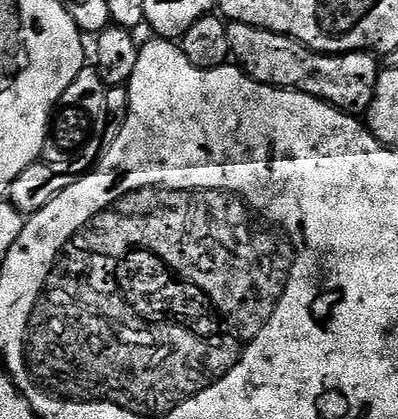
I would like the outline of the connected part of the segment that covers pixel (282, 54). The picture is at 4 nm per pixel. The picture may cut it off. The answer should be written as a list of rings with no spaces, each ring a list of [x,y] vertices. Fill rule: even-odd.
[[[228,23],[228,40],[232,50],[231,58],[255,83],[266,83],[285,91],[300,91],[324,103],[331,103],[345,113],[367,112],[374,97],[376,78],[382,70],[381,64],[376,64],[377,56],[367,51],[325,55],[319,51],[311,51],[288,35],[263,31],[241,23]]]

